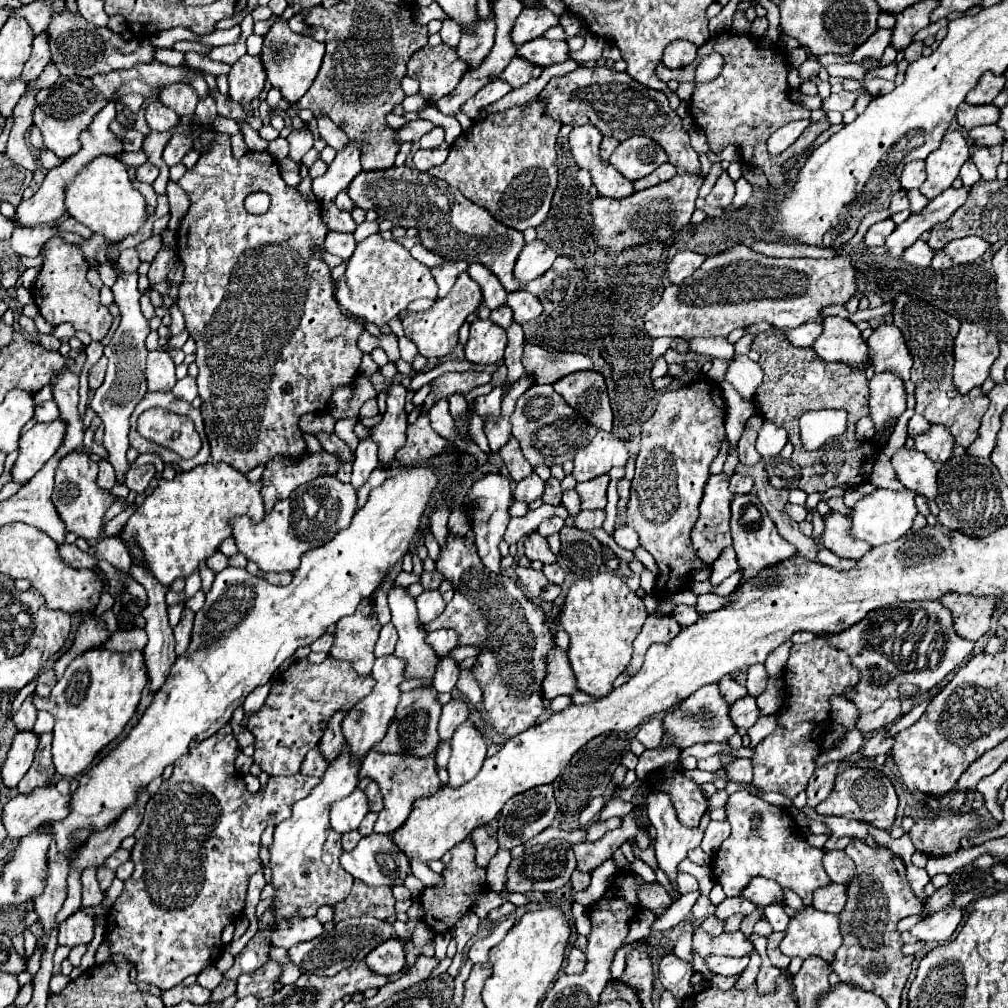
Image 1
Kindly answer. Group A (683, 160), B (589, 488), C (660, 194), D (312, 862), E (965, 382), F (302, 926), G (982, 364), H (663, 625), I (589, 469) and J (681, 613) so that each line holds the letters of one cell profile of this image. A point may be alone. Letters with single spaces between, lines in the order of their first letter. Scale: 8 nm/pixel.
A
B
C
D
E G
F
H
I
J

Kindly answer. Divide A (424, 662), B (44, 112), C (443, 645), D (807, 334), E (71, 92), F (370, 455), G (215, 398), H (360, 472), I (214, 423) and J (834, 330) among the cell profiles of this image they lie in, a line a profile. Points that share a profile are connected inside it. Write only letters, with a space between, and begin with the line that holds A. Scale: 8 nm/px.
A
B E
C
D
F H
G I
J

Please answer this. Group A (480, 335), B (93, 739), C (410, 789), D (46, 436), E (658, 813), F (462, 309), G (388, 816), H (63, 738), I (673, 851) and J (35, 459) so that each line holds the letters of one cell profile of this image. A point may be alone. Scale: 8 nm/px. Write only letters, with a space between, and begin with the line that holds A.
A
B H
C G
D J
E I
F

